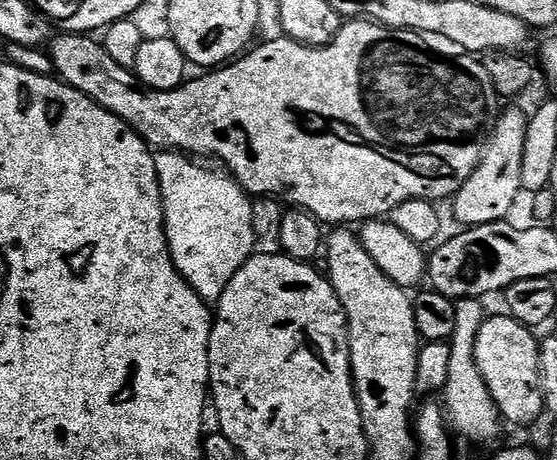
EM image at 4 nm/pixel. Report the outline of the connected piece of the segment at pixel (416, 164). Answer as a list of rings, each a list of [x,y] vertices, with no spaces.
[[[347,21],[344,22],[343,28],[337,33],[337,37],[327,47],[307,47],[303,43],[295,43],[292,39],[286,37],[278,37],[279,39],[271,39],[268,43],[263,43],[252,46],[242,57],[236,58],[234,61],[220,66],[218,69],[212,70],[210,73],[203,73],[200,79],[194,77],[188,78],[177,89],[172,91],[162,91],[161,89],[153,89],[146,87],[138,77],[135,76],[134,70],[130,67],[122,67],[117,65],[117,61],[113,61],[113,57],[109,57],[109,53],[104,49],[102,42],[98,38],[92,37],[87,33],[59,33],[52,38],[49,44],[49,54],[53,65],[55,66],[55,75],[68,83],[71,87],[75,87],[82,95],[87,95],[97,105],[101,105],[109,113],[113,113],[121,121],[125,121],[132,129],[140,135],[151,149],[170,149],[180,153],[186,153],[191,157],[203,157],[199,155],[212,155],[215,159],[220,159],[224,163],[222,166],[228,172],[233,173],[233,178],[241,184],[243,190],[252,197],[256,196],[271,196],[282,201],[284,204],[290,205],[292,208],[300,211],[308,211],[315,219],[319,220],[324,225],[356,225],[362,224],[364,221],[372,219],[382,219],[390,216],[391,210],[397,205],[401,205],[401,201],[409,201],[410,199],[429,199],[432,201],[440,201],[439,199],[450,200],[461,189],[461,185],[465,185],[465,181],[469,181],[469,177],[473,177],[473,169],[477,169],[477,165],[483,156],[483,148],[485,146],[485,136],[488,134],[489,128],[494,124],[497,118],[497,110],[495,111],[495,102],[497,96],[493,81],[489,81],[489,73],[485,73],[482,62],[474,54],[471,53],[456,53],[450,46],[444,45],[442,42],[436,41],[434,38],[421,35],[418,31],[398,31],[392,27],[380,27],[377,23],[370,21]]]

